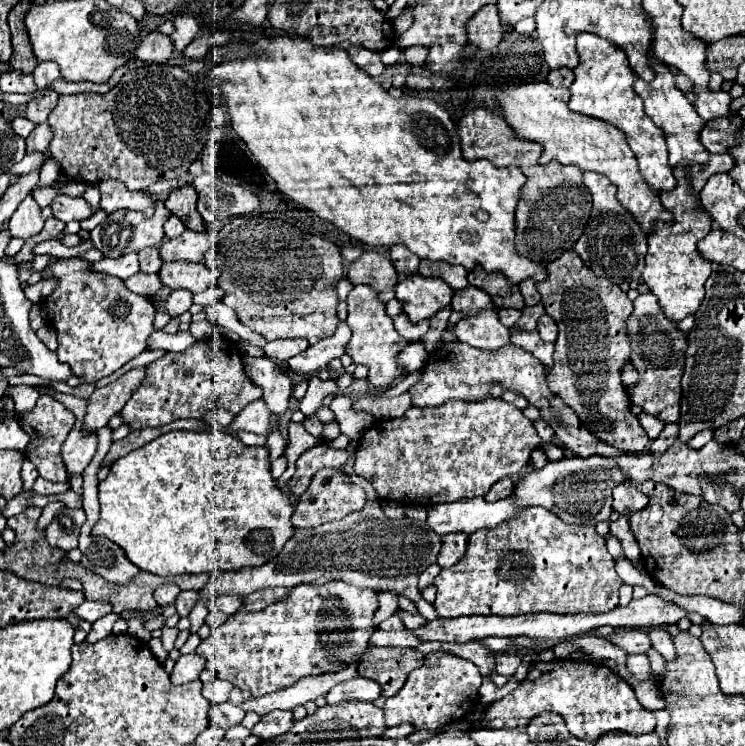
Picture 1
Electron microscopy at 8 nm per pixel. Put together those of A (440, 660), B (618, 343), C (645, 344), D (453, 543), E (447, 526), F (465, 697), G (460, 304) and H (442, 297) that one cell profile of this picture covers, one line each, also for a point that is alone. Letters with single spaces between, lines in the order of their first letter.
A F
B
C
D
E
G
H

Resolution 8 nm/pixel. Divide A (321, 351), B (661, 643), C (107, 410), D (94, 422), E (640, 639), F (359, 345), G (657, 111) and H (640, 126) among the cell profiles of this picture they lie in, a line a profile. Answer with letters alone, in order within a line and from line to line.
A
B
C D
E
F
G
H

